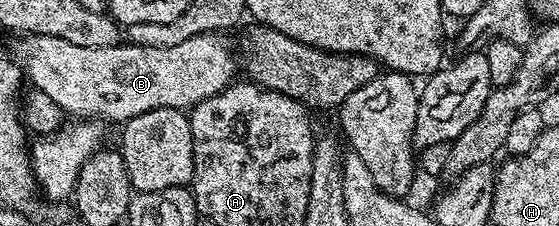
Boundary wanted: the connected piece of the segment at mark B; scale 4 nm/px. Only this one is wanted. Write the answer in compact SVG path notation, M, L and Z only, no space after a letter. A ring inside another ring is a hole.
M222 33L198 34L189 36L189 40L181 40L181 44L173 44L173 48L149 48L120 44L109 48L81 48L81 44L69 44L69 40L61 40L57 36L41 36L29 34L20 37L17 50L17 61L23 67L23 73L30 85L36 90L45 92L45 96L53 99L64 115L74 116L79 120L102 120L104 123L127 123L133 116L141 116L141 112L149 112L153 108L173 108L190 111L203 98L220 94L227 86L232 85L236 77L237 58L231 55Z

